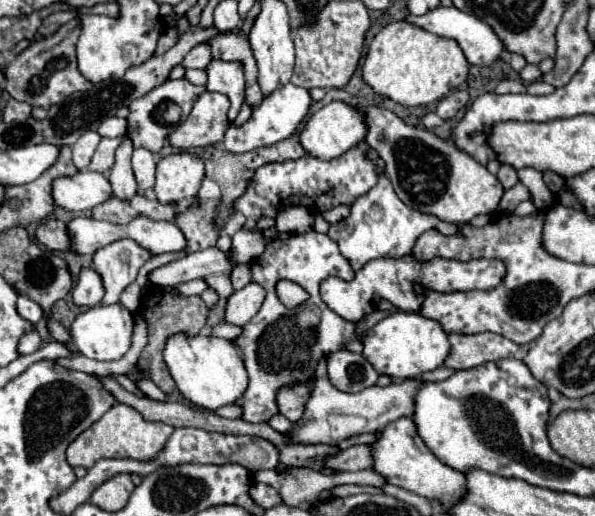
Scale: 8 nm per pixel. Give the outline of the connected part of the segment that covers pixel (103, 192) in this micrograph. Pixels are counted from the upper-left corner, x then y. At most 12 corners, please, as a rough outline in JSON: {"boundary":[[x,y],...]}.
{"boundary":[[79,171],[51,183],[53,203],[91,211],[113,195],[105,175]]}

